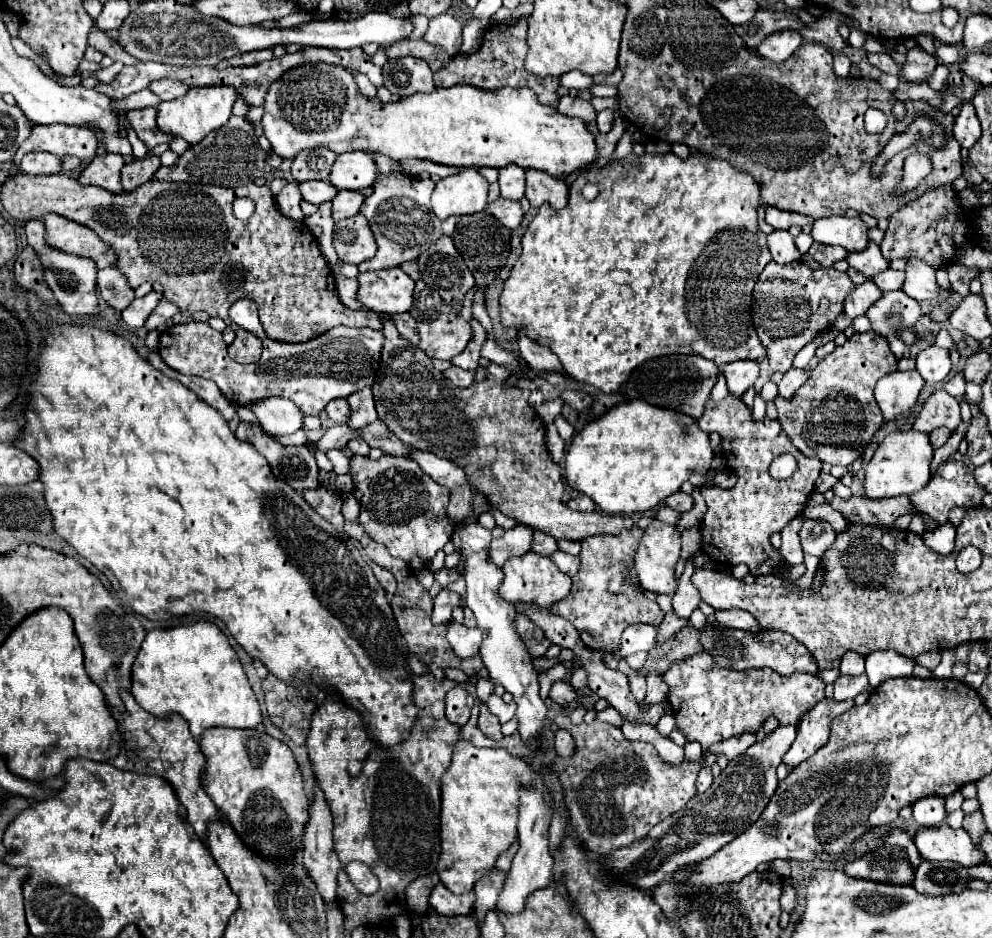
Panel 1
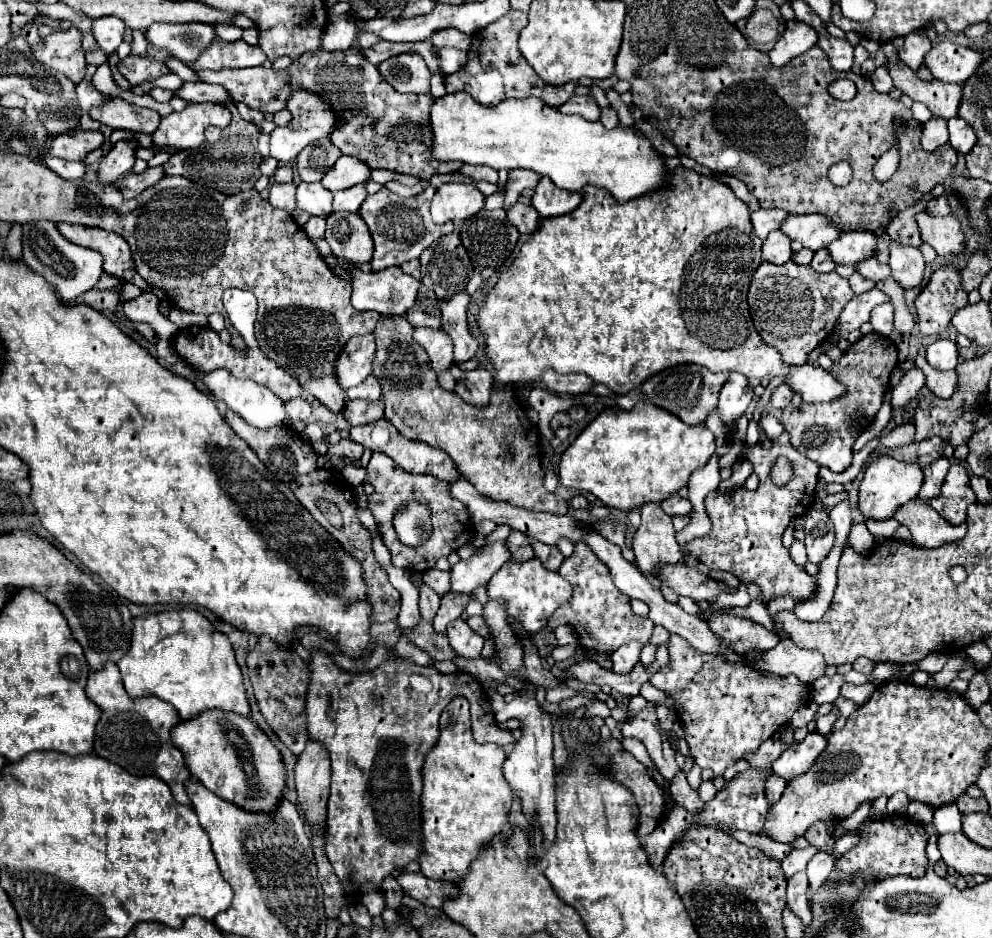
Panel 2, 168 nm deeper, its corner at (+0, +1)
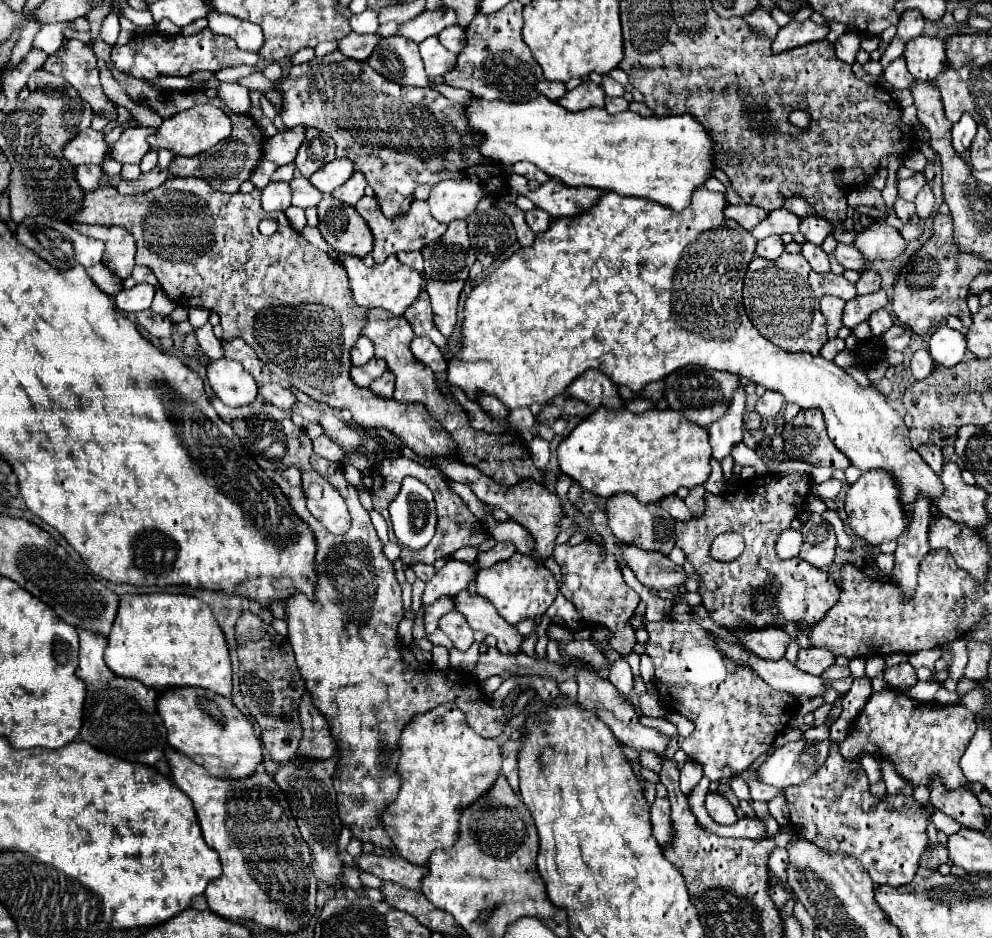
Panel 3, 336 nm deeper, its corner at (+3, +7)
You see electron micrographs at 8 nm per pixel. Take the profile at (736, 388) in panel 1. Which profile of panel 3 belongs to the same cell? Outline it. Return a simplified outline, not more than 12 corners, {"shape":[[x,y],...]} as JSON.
{"shape":[[738,386],[724,416],[708,426],[712,456],[742,440],[746,392]]}

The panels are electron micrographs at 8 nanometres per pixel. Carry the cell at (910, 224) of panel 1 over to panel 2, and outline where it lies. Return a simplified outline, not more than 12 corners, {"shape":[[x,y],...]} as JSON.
{"shape":[[923,200],[899,212],[885,226],[891,240],[919,248],[921,234],[915,214]]}

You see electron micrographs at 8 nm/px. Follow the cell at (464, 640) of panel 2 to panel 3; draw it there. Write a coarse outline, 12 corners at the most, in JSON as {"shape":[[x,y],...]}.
{"shape":[[448,612],[440,630],[454,648],[468,650],[474,644],[472,628],[464,614]]}

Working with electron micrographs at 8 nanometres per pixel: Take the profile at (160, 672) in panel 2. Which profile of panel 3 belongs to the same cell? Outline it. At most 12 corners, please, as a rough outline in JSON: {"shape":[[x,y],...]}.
{"shape":[[122,596],[104,660],[156,692],[232,698],[232,662],[192,596]]}

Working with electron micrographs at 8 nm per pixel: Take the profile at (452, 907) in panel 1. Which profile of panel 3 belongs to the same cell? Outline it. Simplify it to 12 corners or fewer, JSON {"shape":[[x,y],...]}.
{"shape":[[362,854],[362,870],[420,890],[428,868],[400,856]]}

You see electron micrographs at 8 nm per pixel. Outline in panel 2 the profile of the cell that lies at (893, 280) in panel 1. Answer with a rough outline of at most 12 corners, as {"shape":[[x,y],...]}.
{"shape":[[877,258],[855,264],[863,278],[879,282],[891,276],[891,268]]}

